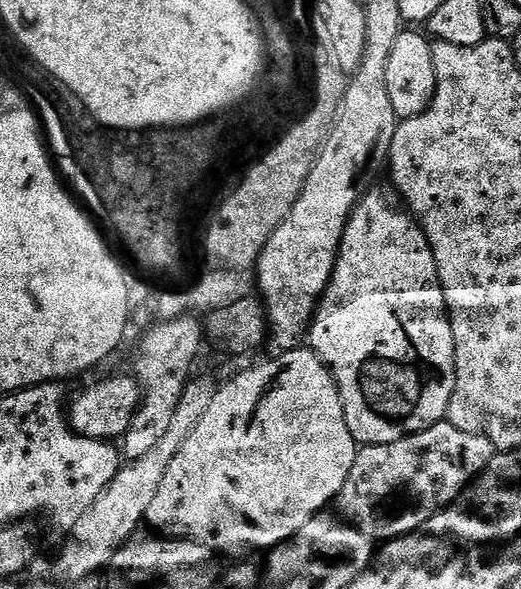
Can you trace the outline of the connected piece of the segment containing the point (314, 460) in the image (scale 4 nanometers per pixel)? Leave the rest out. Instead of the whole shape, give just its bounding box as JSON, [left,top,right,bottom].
[146,346,360,558]

